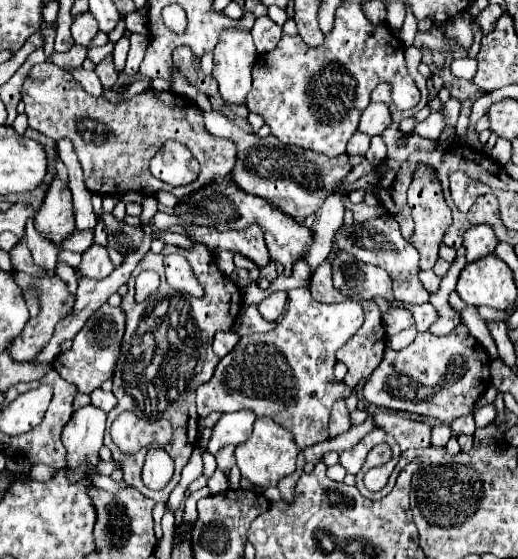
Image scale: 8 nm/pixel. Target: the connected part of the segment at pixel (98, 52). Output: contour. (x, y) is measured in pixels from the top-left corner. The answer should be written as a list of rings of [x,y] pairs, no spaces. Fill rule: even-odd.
[[[106,43],[106,45],[101,47],[92,47],[92,49],[88,51],[88,59],[90,59],[92,63],[98,64],[98,61],[102,61],[106,55],[112,53],[112,49],[114,49],[112,43]]]

